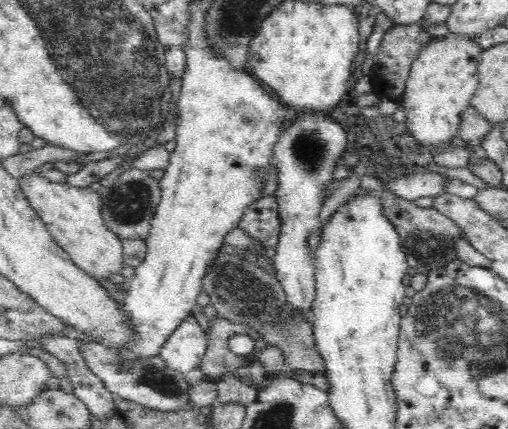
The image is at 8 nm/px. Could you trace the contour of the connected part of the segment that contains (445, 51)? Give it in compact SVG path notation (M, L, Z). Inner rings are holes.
M449 33L445 38L433 41L425 47L420 57L413 63L409 80L406 82L404 90L404 110L406 114L405 129L410 134L409 137L423 149L429 150L431 156L446 153L454 149L453 138L460 137L462 114L471 106L471 99L479 86L477 76L477 60L481 58L481 47L477 45L475 39Z

